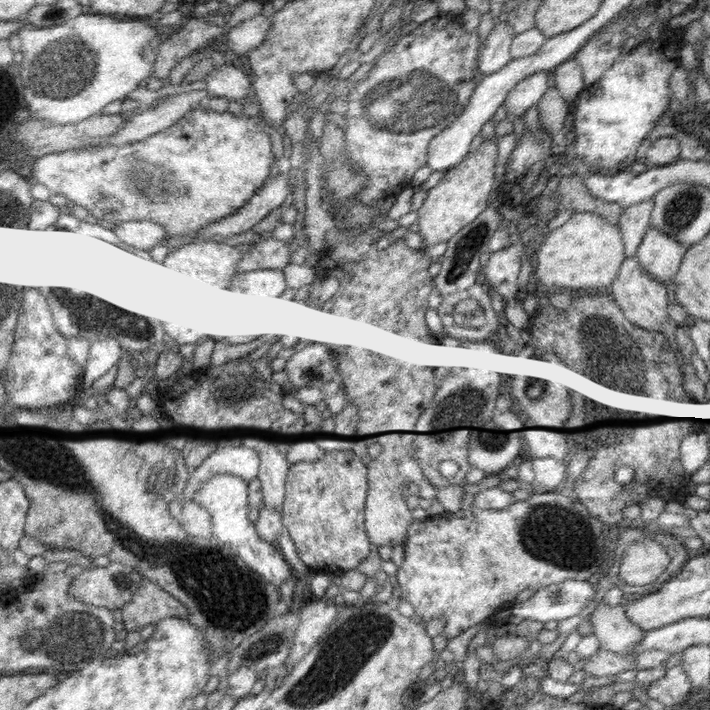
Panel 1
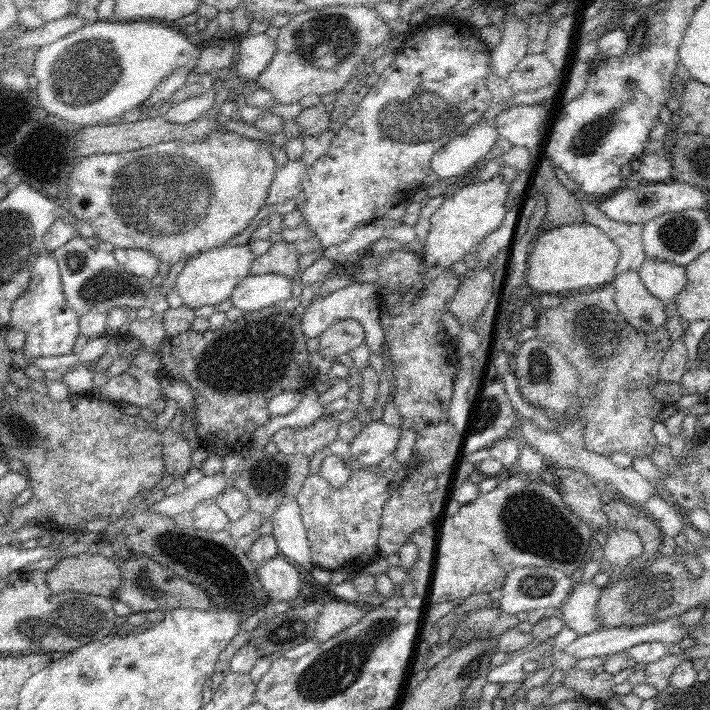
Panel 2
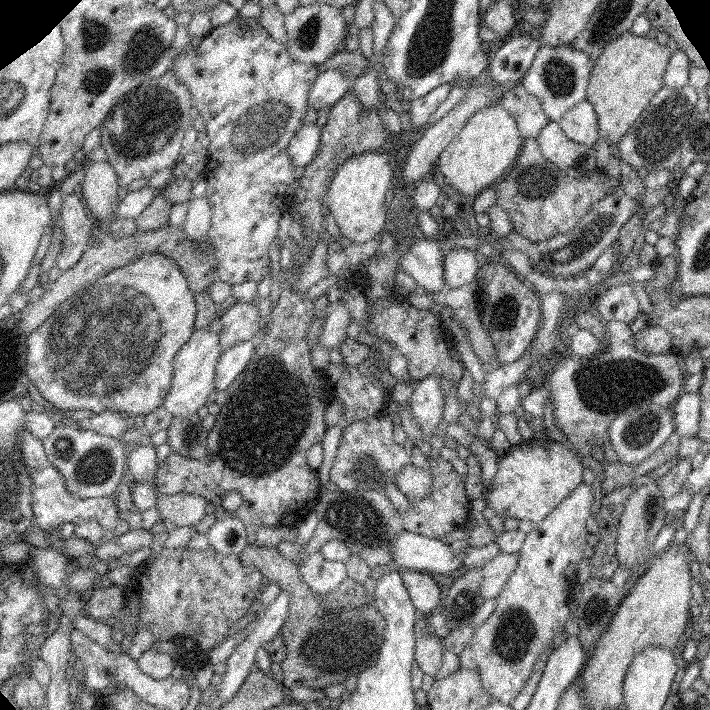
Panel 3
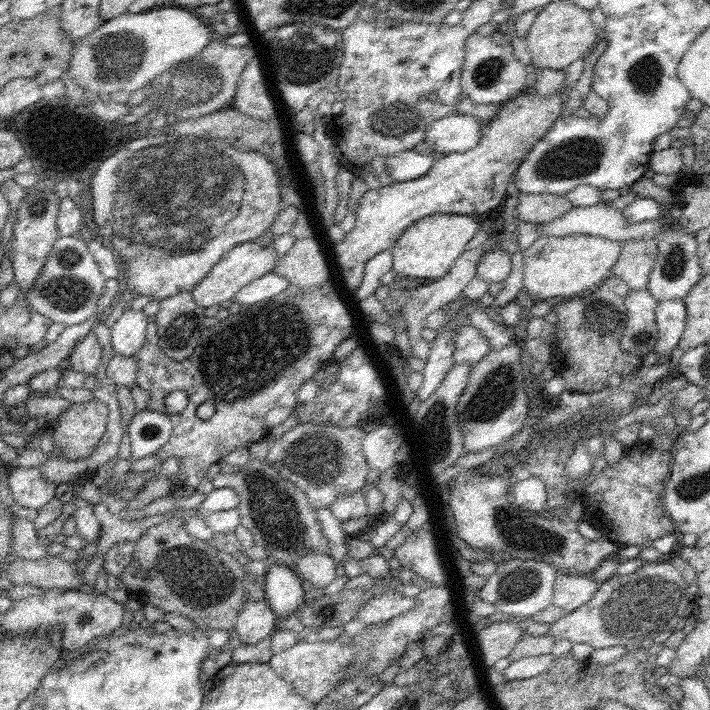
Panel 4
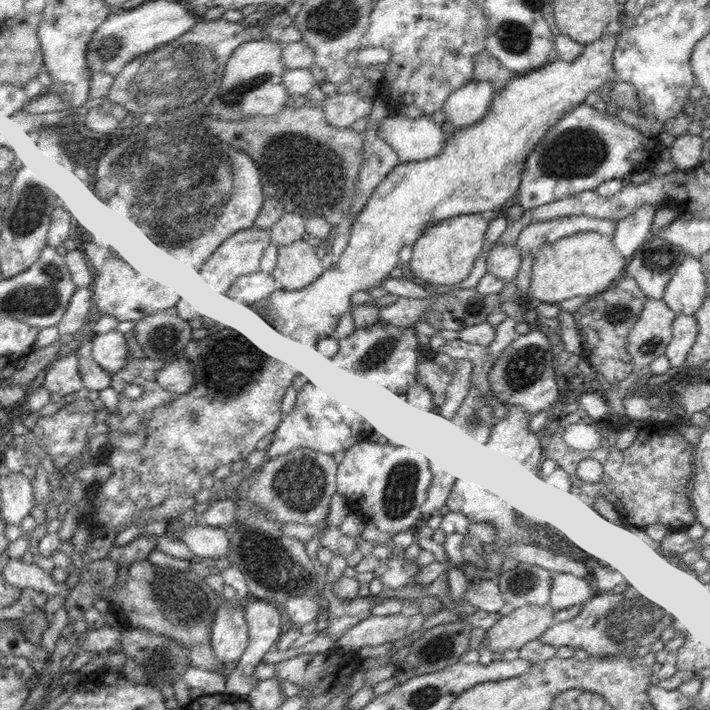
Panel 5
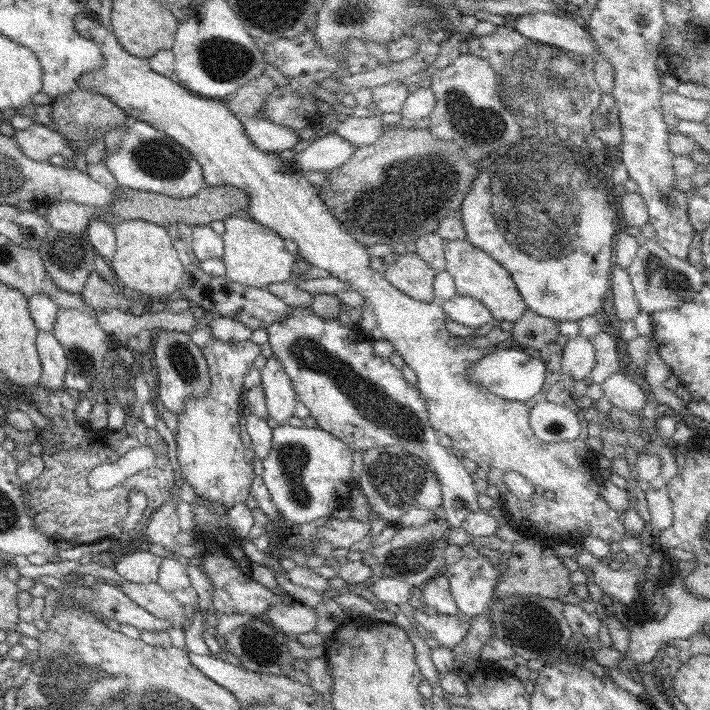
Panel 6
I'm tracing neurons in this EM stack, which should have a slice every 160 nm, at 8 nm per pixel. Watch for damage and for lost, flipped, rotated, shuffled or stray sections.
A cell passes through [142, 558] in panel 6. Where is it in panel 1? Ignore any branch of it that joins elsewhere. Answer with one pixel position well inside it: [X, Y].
[609, 625]

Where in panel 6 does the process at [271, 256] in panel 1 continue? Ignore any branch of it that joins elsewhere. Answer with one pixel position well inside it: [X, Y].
[411, 276]

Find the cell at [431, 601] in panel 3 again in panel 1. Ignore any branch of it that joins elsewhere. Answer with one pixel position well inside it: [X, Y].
[226, 500]

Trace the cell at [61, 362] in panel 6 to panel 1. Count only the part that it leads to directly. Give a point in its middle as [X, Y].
[661, 258]

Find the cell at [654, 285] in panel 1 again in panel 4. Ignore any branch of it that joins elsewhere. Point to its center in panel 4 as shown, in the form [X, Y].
[639, 336]

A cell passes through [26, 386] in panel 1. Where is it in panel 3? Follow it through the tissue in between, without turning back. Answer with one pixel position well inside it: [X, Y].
[55, 505]

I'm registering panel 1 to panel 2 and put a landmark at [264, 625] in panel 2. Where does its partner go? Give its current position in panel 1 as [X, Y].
[264, 632]

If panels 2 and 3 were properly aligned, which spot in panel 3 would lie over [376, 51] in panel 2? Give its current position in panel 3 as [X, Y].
[185, 99]

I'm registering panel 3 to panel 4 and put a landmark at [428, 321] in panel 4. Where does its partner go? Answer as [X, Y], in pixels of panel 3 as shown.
[407, 266]

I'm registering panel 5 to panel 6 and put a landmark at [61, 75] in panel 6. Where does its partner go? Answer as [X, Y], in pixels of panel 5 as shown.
[665, 74]

